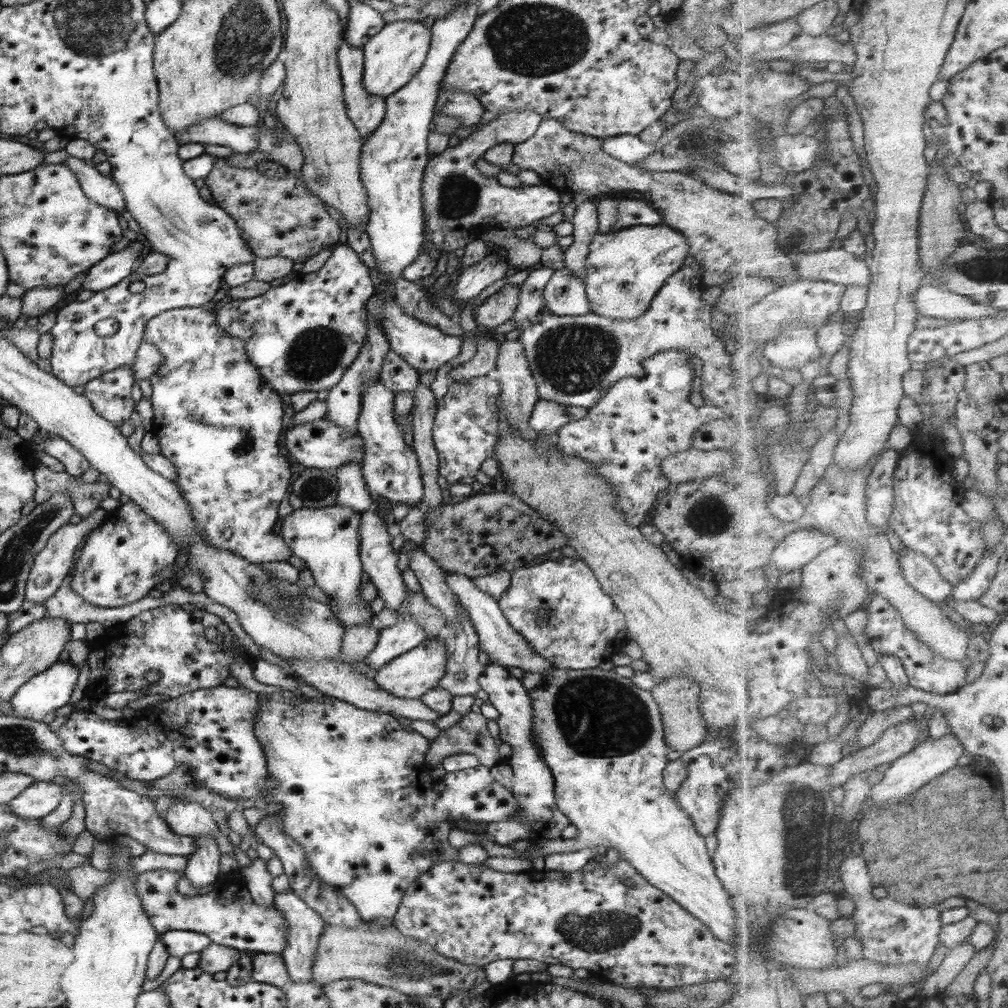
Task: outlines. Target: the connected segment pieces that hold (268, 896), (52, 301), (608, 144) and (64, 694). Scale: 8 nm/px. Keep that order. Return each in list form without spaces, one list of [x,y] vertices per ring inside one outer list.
[[[261,858],[252,860],[250,866],[240,867],[240,874],[247,882],[246,889],[252,900],[260,906],[272,906],[276,900],[274,890],[271,888],[272,875],[267,869],[266,861]]]
[[[38,286],[27,290],[22,295],[22,318],[35,322],[38,316],[50,310],[64,296],[64,286]]]
[[[628,134],[614,139],[602,139],[601,144],[607,154],[630,165],[636,165],[662,150],[653,144],[643,142],[638,135]]]
[[[58,660],[51,668],[26,682],[9,700],[14,716],[41,721],[46,714],[68,704],[79,670],[70,660]]]

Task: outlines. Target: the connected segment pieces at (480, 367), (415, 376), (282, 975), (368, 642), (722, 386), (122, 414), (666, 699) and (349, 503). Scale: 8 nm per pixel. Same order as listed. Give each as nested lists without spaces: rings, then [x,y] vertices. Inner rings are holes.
[[[478,335],[477,351],[470,361],[461,363],[447,374],[449,380],[464,381],[478,376],[491,376],[496,368],[500,344],[496,339]]]
[[[392,349],[388,350],[387,356],[380,372],[382,384],[395,395],[398,392],[412,392],[418,386],[421,373]]]
[[[280,953],[252,955],[252,981],[285,988],[290,983],[284,959]]]
[[[361,625],[345,630],[340,653],[351,660],[360,660],[376,647],[379,636],[379,626]]]
[[[694,262],[680,268],[656,293],[648,310],[630,320],[611,319],[592,312],[577,317],[552,314],[544,307],[542,294],[554,272],[546,267],[530,272],[521,285],[518,305],[511,318],[520,330],[517,340],[524,346],[540,399],[587,409],[616,381],[643,375],[644,362],[652,360],[655,354],[684,351],[702,360],[704,374],[701,378],[706,382],[702,384],[702,392],[710,398],[712,410],[721,411],[733,420],[757,417],[765,399],[754,387],[758,356],[752,351],[730,348],[717,335],[717,318],[711,304],[702,298],[706,286],[698,264]]]
[[[120,366],[89,380],[84,385],[83,395],[98,415],[120,428],[135,410],[131,392],[136,381],[136,375],[130,366]]]
[[[675,677],[658,682],[650,695],[654,696],[660,708],[664,728],[664,740],[670,751],[684,752],[704,743],[708,726],[700,714],[700,692],[703,688],[687,677]]]
[[[356,461],[336,467],[334,476],[337,480],[337,493],[334,506],[352,508],[354,512],[363,513],[374,508],[374,498],[363,477],[362,464]]]

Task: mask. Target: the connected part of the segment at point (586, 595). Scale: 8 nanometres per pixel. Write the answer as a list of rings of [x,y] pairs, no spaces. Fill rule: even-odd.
[[[563,556],[561,559],[540,559],[532,564],[523,564],[520,568],[510,571],[511,582],[506,592],[503,592],[502,596],[497,600],[499,608],[503,610],[505,618],[508,620],[510,626],[512,626],[515,632],[518,632],[529,644],[530,647],[545,660],[550,661],[556,669],[571,669],[571,670],[587,670],[590,668],[597,668],[602,662],[609,661],[613,654],[618,651],[623,651],[624,646],[627,644],[628,632],[626,627],[626,620],[624,614],[616,609],[615,603],[612,597],[608,596],[602,591],[602,585],[600,581],[596,579],[594,571],[584,562],[582,559],[577,560],[571,557]],[[538,609],[550,609],[551,618],[546,621],[540,621],[535,618],[535,613]]]

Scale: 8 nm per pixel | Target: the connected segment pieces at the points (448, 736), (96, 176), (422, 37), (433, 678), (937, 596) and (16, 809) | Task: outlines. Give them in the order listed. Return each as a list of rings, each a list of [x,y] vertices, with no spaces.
[[[471,709],[454,726],[441,731],[427,751],[427,765],[430,768],[440,767],[448,756],[474,754],[480,760],[480,765],[495,768],[502,760],[495,739],[486,726],[486,719],[482,713]]]
[[[66,156],[61,164],[75,173],[81,190],[90,201],[118,214],[126,214],[122,192],[111,177],[102,176],[94,164],[74,156]]]
[[[398,20],[385,24],[380,32],[361,48],[364,56],[364,88],[369,94],[382,96],[384,99],[404,88],[424,64],[431,40],[430,28],[423,21]]]
[[[427,638],[410,653],[406,652],[394,660],[388,661],[388,664],[382,666],[371,678],[386,693],[393,694],[398,698],[412,698],[412,700],[416,700],[416,698],[419,699],[424,693],[435,688],[440,683],[441,677],[445,674],[447,664],[444,642],[438,643]]]
[[[902,544],[900,552],[906,579],[934,603],[944,604],[954,599],[955,586],[944,578],[940,568],[924,552]]]
[[[34,781],[32,785],[12,799],[9,804],[12,814],[20,818],[43,819],[64,799],[64,788],[50,781]]]

